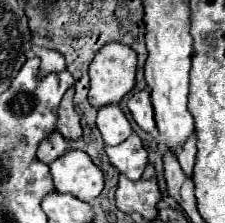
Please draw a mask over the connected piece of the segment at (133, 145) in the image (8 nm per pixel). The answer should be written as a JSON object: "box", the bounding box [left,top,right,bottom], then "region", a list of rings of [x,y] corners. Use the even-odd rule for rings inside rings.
{"box":[106,133,148,181],"region":[[[132,133],[132,137],[120,145],[106,147],[106,155],[110,157],[112,165],[132,181],[138,181],[148,165],[148,153],[136,133]]]}

